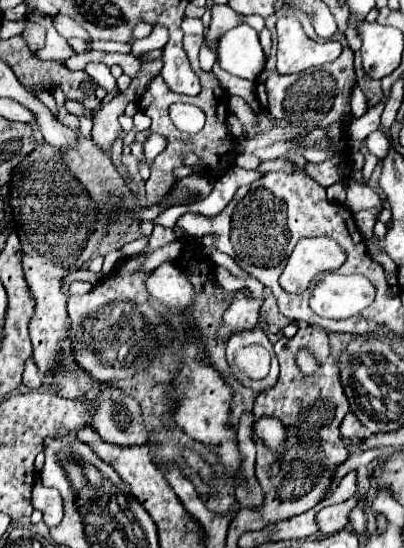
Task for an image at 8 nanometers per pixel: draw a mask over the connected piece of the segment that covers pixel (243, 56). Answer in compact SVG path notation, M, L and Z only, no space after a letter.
M247 24L225 32L217 42L217 62L233 76L255 80L265 64L259 34Z

